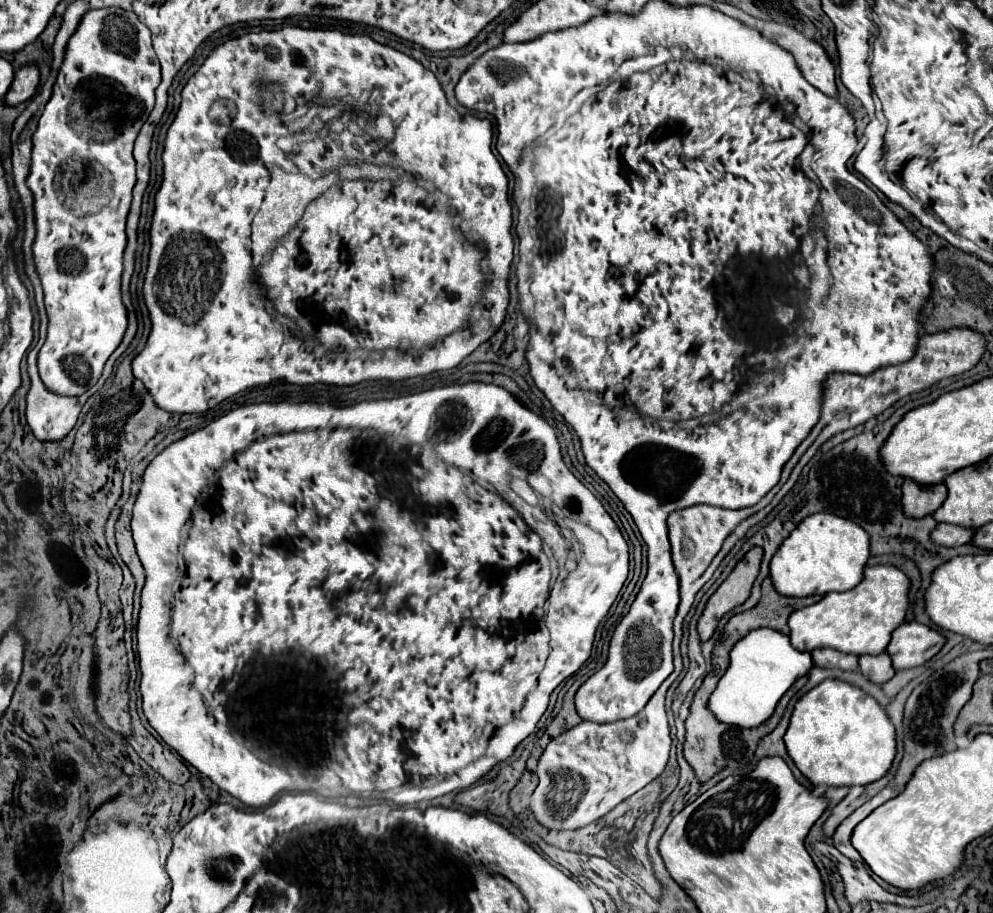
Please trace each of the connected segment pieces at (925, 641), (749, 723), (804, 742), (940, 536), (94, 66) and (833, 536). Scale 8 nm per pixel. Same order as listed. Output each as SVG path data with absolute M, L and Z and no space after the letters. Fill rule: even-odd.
M917 621L899 625L891 641L887 645L887 655L893 661L893 667L899 669L913 669L929 661L933 655L939 653L943 647L945 637L933 631L927 625L921 625Z
M769 627L753 629L733 647L731 665L709 697L709 711L721 723L745 729L757 727L771 717L779 699L799 677L807 675L811 667L811 653L797 651L787 635Z
M837 679L819 683L797 701L783 741L797 769L813 785L853 787L873 783L887 773L895 757L895 727L885 709L861 689Z
M939 523L933 531L931 531L931 539L937 545L943 547L957 547L957 545L965 545L969 543L973 537L973 529L961 527L961 525L949 525L949 523Z
M119 7L89 11L67 45L53 95L33 135L33 163L29 173L37 225L33 253L49 315L47 341L39 351L39 375L45 387L59 395L81 395L93 387L101 377L105 361L119 347L127 331L127 309L121 301L121 273L127 245L125 221L131 207L131 189L137 183L133 141L153 111L159 83L161 69L151 47L151 31L139 17ZM49 227L63 227L63 235L53 237L55 233L49 233Z
M817 513L803 519L797 525L797 529L793 529L793 533L781 543L781 549L771 559L771 581L777 593L785 597L809 597L825 595L829 591L849 591L851 587L861 583L867 559L869 559L869 535L865 533L865 529L833 513Z

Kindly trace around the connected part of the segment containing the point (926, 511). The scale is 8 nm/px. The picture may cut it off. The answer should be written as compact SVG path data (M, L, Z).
M905 479L903 481L903 497L901 497L903 515L911 517L911 519L927 517L927 515L935 513L935 509L939 509L939 505L945 501L945 497L947 497L947 489L943 483L917 485L915 481Z

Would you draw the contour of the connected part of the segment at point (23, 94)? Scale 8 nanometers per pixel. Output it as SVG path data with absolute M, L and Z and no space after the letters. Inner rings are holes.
M35 63L21 67L15 73L15 81L13 81L9 93L5 95L5 103L7 105L19 105L19 103L31 99L37 93L39 79L41 79L41 73L39 73L39 67Z

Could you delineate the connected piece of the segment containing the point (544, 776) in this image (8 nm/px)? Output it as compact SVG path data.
M675 649L675 671L661 683L645 709L635 717L605 725L581 721L545 747L537 763L539 785L531 797L531 811L543 827L555 831L581 829L607 815L615 805L661 775L671 747L665 693L683 669L677 653L679 651Z

